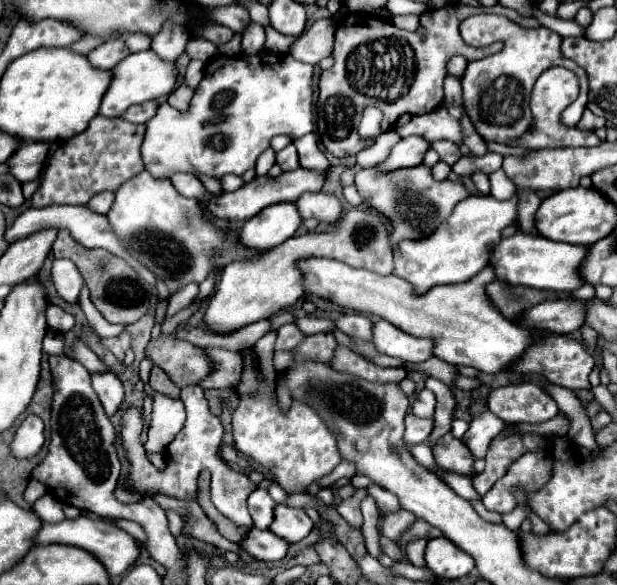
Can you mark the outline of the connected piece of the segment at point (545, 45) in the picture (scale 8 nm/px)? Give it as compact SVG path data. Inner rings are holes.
M492 16L492 30L488 28L486 32L490 40L494 42L504 42L502 52L468 62L468 68L462 78L462 88L464 88L464 108L466 114L470 116L476 132L494 142L506 142L512 138L522 136L530 128L530 94L534 88L534 82L538 76L552 68L552 66L562 66L573 70L580 80L580 94L572 106L564 110L564 124L576 126L582 118L582 112L586 108L588 100L588 78L584 76L584 70L576 66L576 62L566 60L560 56L560 36L548 28L522 28L520 24L504 18L504 16Z

